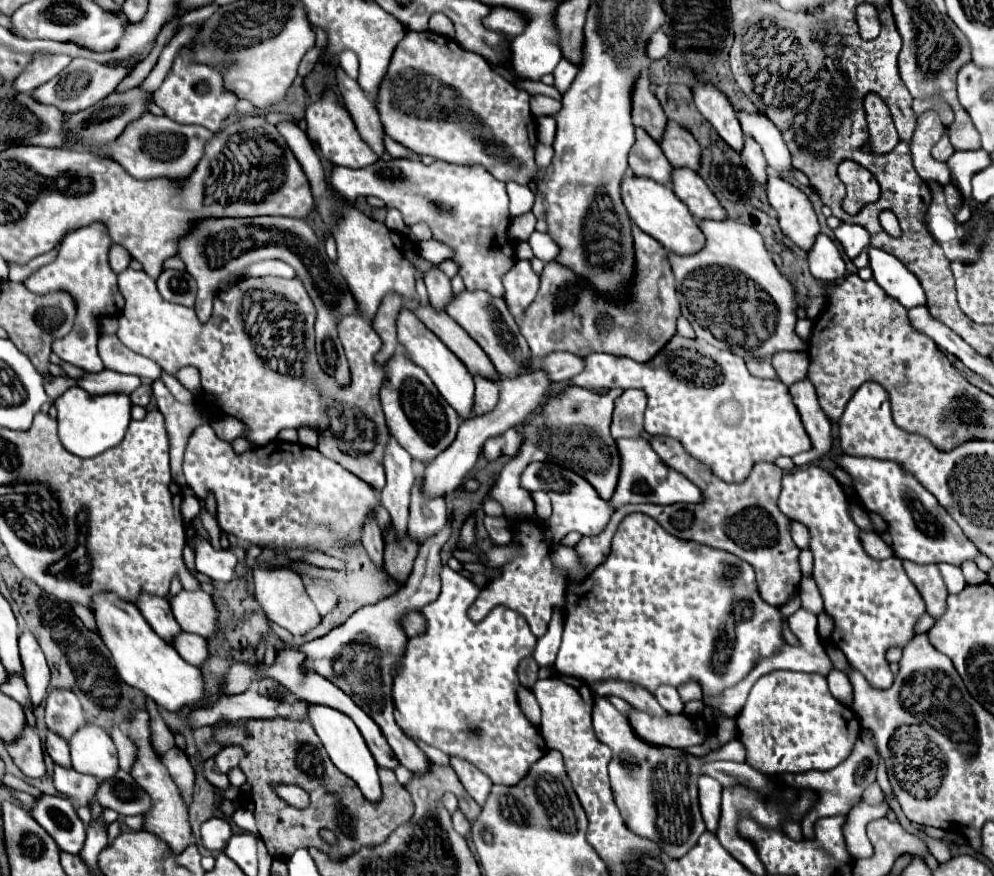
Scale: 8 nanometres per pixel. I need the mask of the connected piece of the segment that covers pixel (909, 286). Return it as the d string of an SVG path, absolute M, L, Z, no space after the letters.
M868 249L870 255L870 269L874 281L894 299L898 299L906 309L926 305L926 297L922 291L920 281L912 271L908 271L902 261L882 249Z

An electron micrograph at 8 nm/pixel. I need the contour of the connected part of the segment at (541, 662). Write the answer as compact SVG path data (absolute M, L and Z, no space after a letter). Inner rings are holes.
M556 609L548 633L538 639L538 643L534 647L534 653L532 653L538 667L544 667L544 669L554 667L554 659L556 659L558 647L560 647L560 639L562 639L562 615Z

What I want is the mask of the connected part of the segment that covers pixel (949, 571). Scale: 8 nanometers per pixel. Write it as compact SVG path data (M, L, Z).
M940 563L938 569L944 575L944 583L946 583L950 593L958 593L958 591L962 591L966 587L966 581L964 581L964 575L962 575L960 567L948 565L948 563Z

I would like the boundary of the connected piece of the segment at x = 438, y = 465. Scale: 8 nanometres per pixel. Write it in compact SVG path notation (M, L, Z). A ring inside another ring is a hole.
M542 371L526 373L526 375L520 375L514 379L504 379L500 383L498 407L494 407L494 411L490 411L490 415L480 415L480 417L472 417L472 419L462 421L454 443L446 451L442 451L442 455L438 455L432 463L426 465L424 495L434 497L434 495L456 491L462 485L464 475L474 467L484 441L490 437L502 435L504 431L524 423L530 417L530 413L534 413L542 405L542 401L548 397L548 389L550 389L550 379Z

